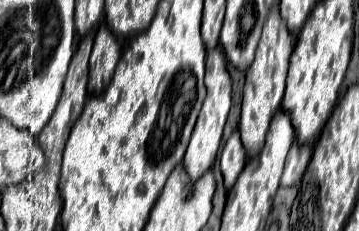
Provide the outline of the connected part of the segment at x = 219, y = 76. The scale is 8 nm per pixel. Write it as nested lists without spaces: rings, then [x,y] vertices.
[[[216,47],[214,51],[208,53],[206,79],[204,81],[206,81],[208,95],[204,99],[204,105],[202,105],[200,117],[196,121],[188,151],[186,151],[184,161],[182,161],[182,167],[184,167],[186,175],[190,177],[192,183],[196,183],[212,167],[216,153],[218,153],[218,147],[220,147],[220,141],[222,141],[222,131],[224,131],[224,125],[226,125],[226,119],[228,119],[228,113],[232,107],[232,81],[230,81],[230,75],[226,71],[226,59],[224,59],[224,53],[220,47]]]

